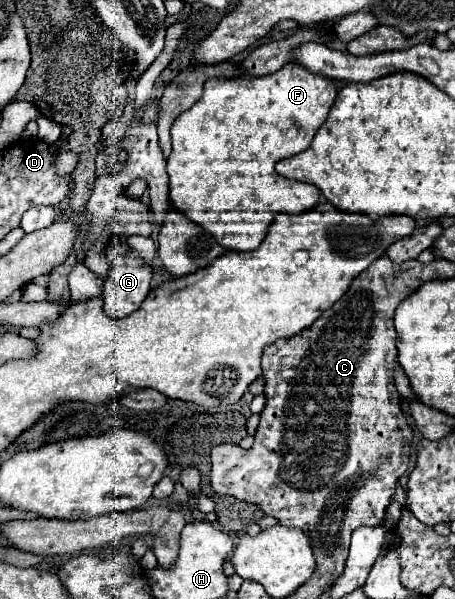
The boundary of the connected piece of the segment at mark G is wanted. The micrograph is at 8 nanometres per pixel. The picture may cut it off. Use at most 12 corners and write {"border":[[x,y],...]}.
{"border":[[127,252],[111,262],[104,310],[125,318],[149,290],[151,264]]}

